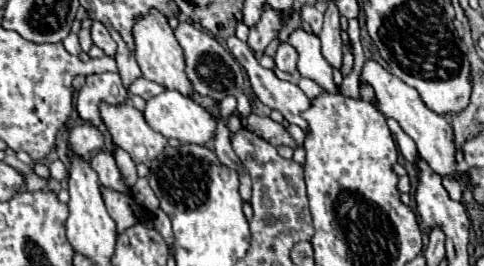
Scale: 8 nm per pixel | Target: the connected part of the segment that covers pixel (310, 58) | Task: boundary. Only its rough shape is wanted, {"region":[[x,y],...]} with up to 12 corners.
{"region":[[298,28],[290,40],[298,50],[298,72],[326,92],[336,92],[332,68],[320,40]]}

